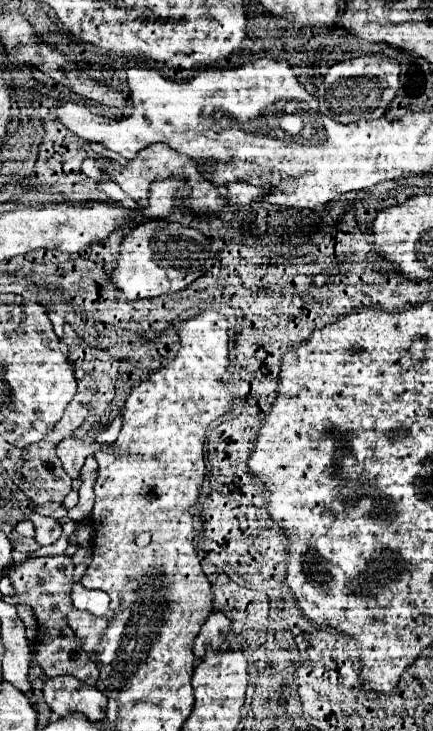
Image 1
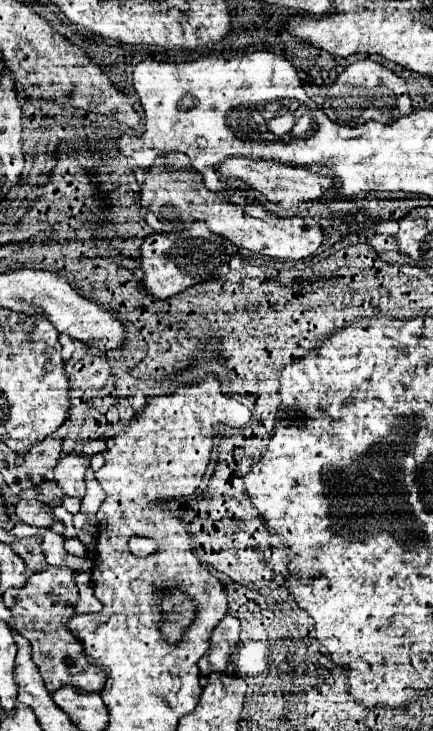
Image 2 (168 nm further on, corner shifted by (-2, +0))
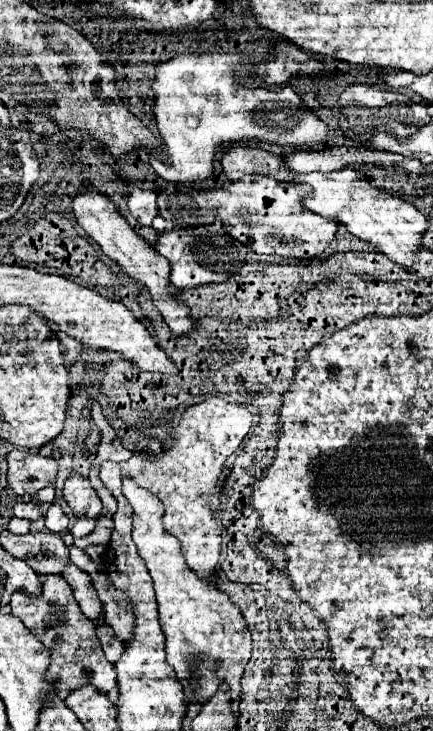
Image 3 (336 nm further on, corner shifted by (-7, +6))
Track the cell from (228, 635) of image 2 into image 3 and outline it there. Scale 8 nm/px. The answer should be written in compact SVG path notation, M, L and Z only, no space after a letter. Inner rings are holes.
M124 478L122 492L134 508L132 540L138 546L138 554L146 562L148 572L154 580L160 624L166 634L166 662L176 670L178 678L192 676L194 658L202 666L202 670L196 672L198 690L186 688L186 694L188 694L186 700L206 702L218 690L220 682L226 682L230 686L232 700L238 698L240 678L244 674L246 662L250 660L250 650L252 650L250 630L244 622L240 608L232 604L228 596L216 589L213 583L198 578L198 574L186 566L180 552L180 542L162 528L164 508L162 508L162 502L152 492L148 492L146 488L140 488L130 478ZM164 600L166 600L166 612L164 612ZM168 600L170 600L170 608L168 608Z

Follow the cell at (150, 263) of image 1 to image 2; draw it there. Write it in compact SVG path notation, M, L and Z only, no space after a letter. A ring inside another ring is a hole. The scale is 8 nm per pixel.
M195 222L193 228L183 232L171 232L171 234L151 234L143 240L143 288L149 290L155 298L169 298L183 290L187 290L193 284L223 278L229 272L229 260L231 254L227 252L225 238L213 234L205 222Z

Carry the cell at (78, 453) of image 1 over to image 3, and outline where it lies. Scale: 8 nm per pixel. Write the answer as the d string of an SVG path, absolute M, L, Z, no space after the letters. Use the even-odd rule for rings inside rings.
M72 474L70 478L66 478L62 494L76 516L92 516L92 518L100 516L102 502L96 490L92 488L90 480L84 478L82 474Z

